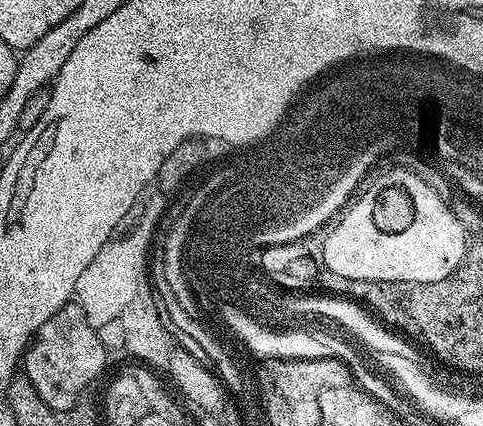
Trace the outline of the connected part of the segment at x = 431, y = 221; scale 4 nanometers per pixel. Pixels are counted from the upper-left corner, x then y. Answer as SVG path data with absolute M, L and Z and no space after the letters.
M404 167L392 168L396 169L382 174L339 214L340 222L329 231L328 237L323 238L326 267L330 267L334 275L342 275L342 279L355 281L434 283L451 276L463 248L459 225L452 220L451 211L441 208L440 201L432 196L432 183L424 182L408 169L400 169Z

